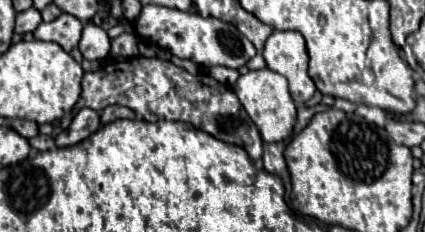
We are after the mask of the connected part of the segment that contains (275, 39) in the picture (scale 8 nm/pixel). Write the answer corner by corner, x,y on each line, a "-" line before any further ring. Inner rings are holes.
274,30
264,44
262,56
270,70
286,76
296,104
304,104
314,96
316,86
308,76
308,54
300,32

